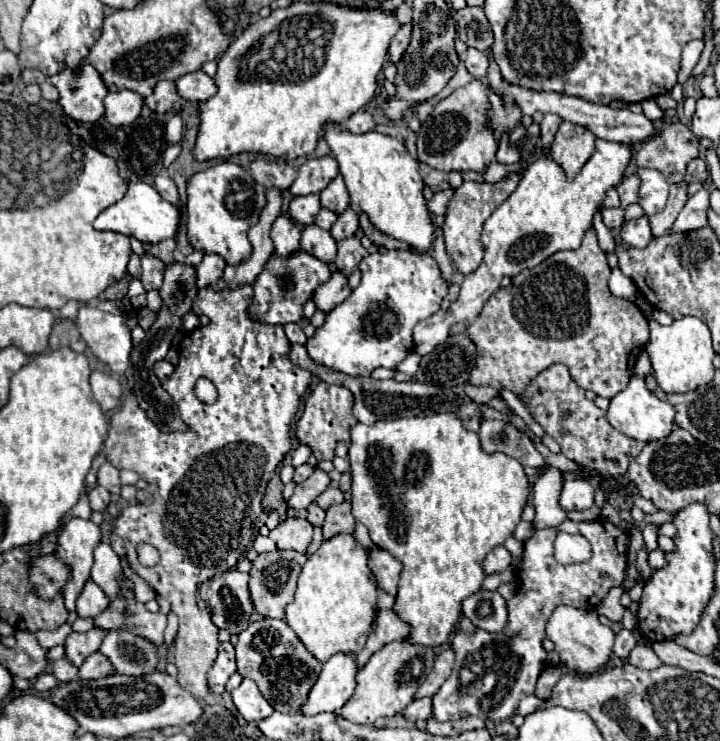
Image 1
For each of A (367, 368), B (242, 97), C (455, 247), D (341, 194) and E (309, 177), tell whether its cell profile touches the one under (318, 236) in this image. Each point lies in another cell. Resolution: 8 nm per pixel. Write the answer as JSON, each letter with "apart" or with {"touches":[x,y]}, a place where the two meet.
{"A":"apart","B":"apart","C":"apart","D":"apart","E":"apart"}

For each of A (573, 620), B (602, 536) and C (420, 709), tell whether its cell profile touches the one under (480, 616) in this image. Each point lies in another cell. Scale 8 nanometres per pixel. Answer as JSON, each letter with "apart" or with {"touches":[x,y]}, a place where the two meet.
{"A":"apart","B":{"touches":[496,632]},"C":"apart"}

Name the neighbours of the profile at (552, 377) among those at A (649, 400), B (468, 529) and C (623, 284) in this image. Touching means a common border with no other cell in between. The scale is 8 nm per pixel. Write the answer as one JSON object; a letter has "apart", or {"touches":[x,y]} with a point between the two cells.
{"A":{"touches":[621,432]},"B":"apart","C":"apart"}

